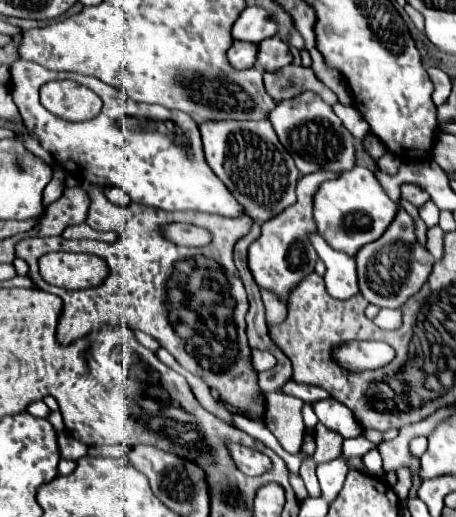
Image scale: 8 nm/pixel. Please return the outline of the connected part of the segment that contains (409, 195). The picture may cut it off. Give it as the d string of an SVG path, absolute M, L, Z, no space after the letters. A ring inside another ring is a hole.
M402 184L400 190L402 190L402 198L406 198L408 202L412 202L412 204L418 206L418 208L420 208L426 200L430 200L430 196L428 196L420 186L416 186L416 184Z

